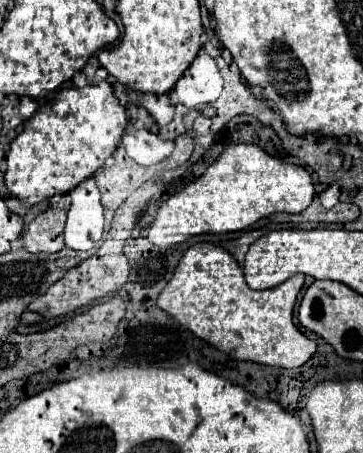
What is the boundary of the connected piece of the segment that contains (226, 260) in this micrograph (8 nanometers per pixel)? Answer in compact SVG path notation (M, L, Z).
M196 243L180 259L172 279L158 297L158 307L196 337L234 359L272 367L300 367L316 351L316 341L308 339L292 321L302 283L304 275L298 273L274 289L254 291L246 285L242 267L226 249L212 243Z

